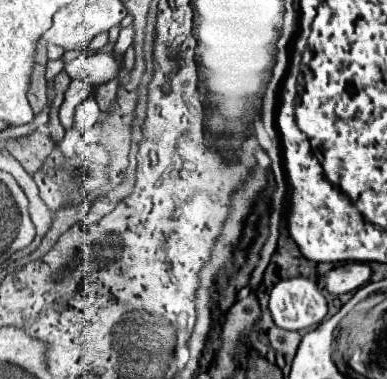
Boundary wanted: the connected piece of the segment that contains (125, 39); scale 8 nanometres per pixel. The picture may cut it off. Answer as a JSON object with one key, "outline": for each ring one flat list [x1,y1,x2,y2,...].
{"outline":[[133,24,125,26,125,28,121,30,121,34,119,34,119,40,117,40,117,44,115,44,113,52,117,52,117,54,123,54,123,52,125,52,125,50,131,46,131,42,133,42,133,34,135,34,135,28,133,28]]}

